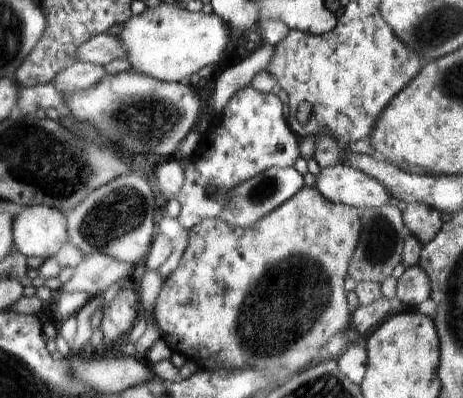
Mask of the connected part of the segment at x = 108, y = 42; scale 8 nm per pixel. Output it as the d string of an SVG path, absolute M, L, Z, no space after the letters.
M106 32L94 35L89 41L82 43L77 53L77 61L95 65L104 66L115 59L127 60L128 53L125 53L119 37L108 35Z

